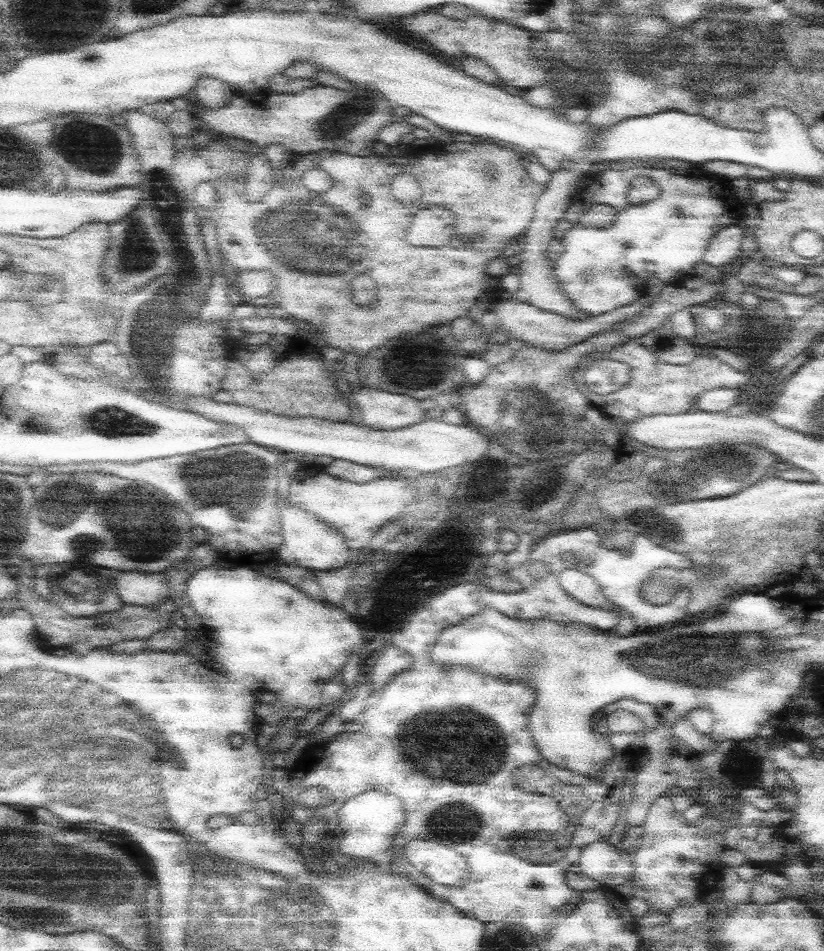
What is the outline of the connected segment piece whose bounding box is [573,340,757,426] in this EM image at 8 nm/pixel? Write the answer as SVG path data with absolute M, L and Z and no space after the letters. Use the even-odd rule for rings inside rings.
M629 340L627 344L623 344L623 348L611 350L611 352L603 352L603 354L587 354L579 366L573 372L573 380L577 384L577 388L589 398L591 406L595 406L597 410L601 410L607 418L611 420L623 420L625 426L627 424L635 424L641 418L649 418L649 416L679 416L687 410L693 410L697 406L697 398L707 392L707 390L715 390L715 388L739 388L743 390L747 386L747 382L751 380L753 372L757 370L749 370L749 372L737 372L733 368L729 368L727 364L723 364L721 360L717 360L715 356L699 356L695 358L691 364L687 366L677 366L677 364L667 364L663 360L659 360L653 352L649 352L641 340ZM593 360L609 360L609 362L625 362L631 368L631 378L629 382L617 390L611 392L607 396L599 396L595 392L591 392L591 388L587 388L583 374L585 370L591 366Z

